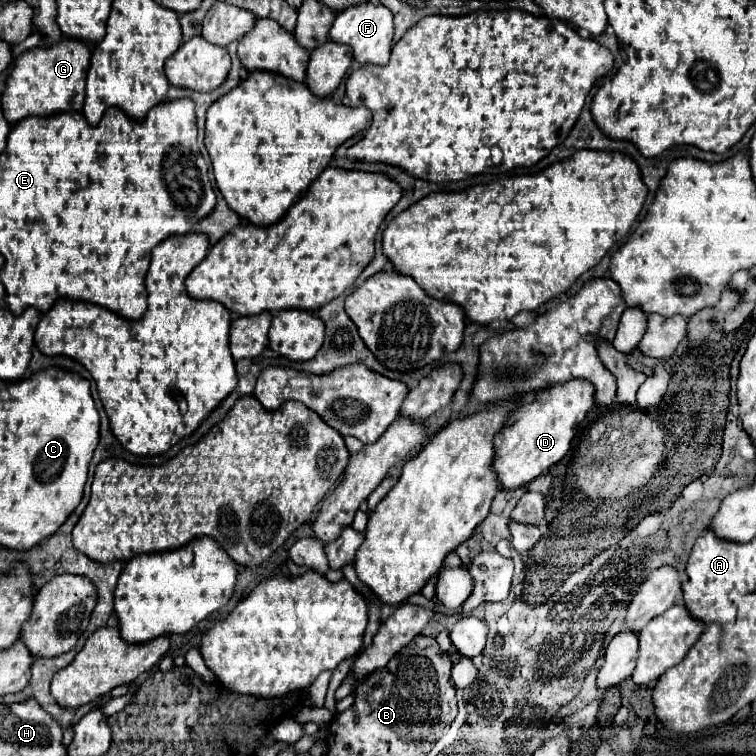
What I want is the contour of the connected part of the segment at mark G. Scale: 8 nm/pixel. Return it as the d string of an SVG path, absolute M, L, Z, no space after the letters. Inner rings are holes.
M62 37L52 47L36 47L22 53L14 61L14 69L6 79L2 93L2 111L10 125L26 117L50 117L66 111L82 111L84 81L90 65L90 47L84 41Z

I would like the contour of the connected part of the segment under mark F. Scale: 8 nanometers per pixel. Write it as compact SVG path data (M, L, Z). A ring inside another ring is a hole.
M374 1L364 3L362 7L348 7L346 11L338 13L330 29L330 39L348 45L352 49L354 61L358 61L360 65L386 65L392 49L392 35L394 21L390 11L386 11L386 7Z

